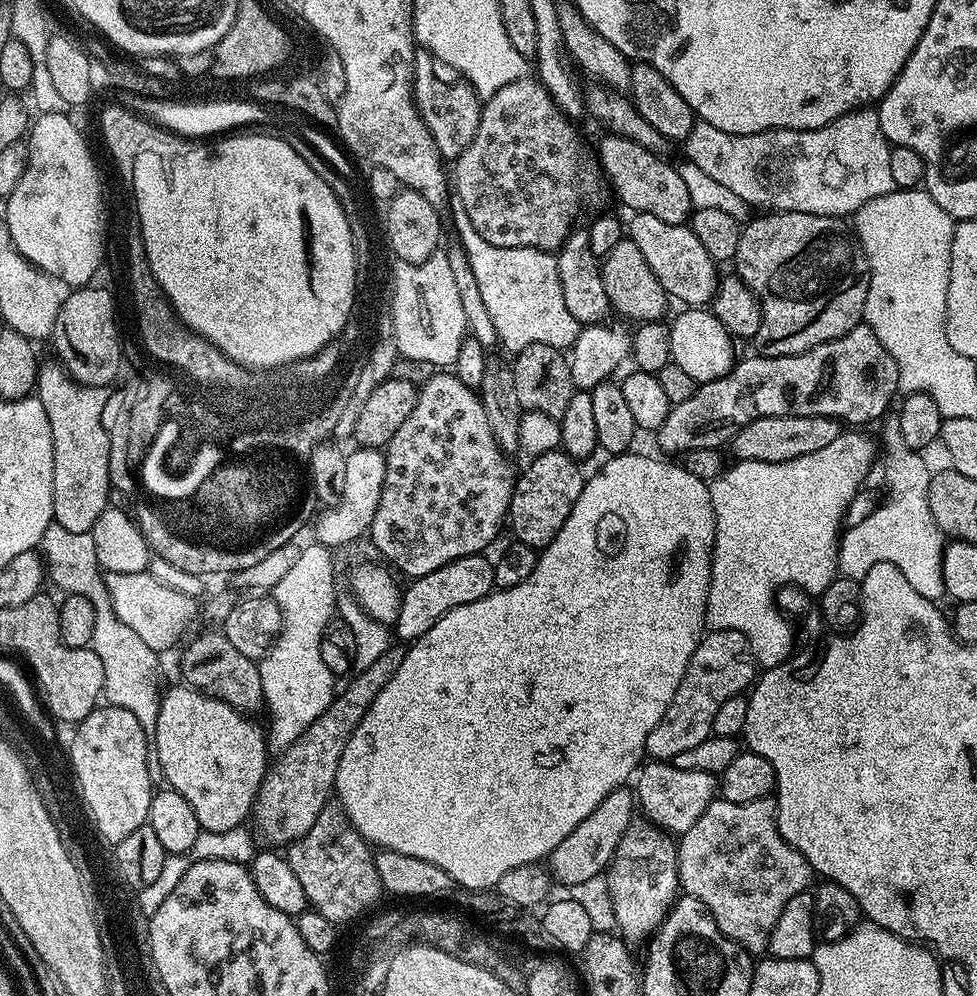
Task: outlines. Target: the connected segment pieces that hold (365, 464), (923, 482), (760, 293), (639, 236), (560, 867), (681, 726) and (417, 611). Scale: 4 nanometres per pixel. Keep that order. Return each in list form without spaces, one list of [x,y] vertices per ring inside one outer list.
[[[353,447],[353,452],[350,451],[345,455],[346,462],[346,486],[342,486],[342,498],[337,504],[325,507],[323,511],[315,517],[314,528],[316,524],[315,543],[325,544],[328,548],[339,550],[347,544],[352,544],[360,535],[367,533],[371,529],[374,522],[374,510],[378,510],[378,502],[382,498],[382,486],[386,478],[386,462],[384,461],[384,452],[378,448],[361,448]]]
[[[890,412],[887,413],[883,420],[881,421],[880,426],[882,426],[882,438],[880,437],[880,450],[882,457],[880,463],[882,462],[884,466],[884,478],[888,482],[888,497],[885,501],[884,499],[876,506],[876,508],[866,516],[863,520],[858,522],[857,526],[852,526],[843,531],[843,534],[840,537],[840,543],[837,544],[837,571],[843,579],[849,579],[854,581],[864,580],[867,571],[871,569],[877,562],[891,562],[902,571],[902,574],[905,575],[906,582],[910,583],[910,586],[913,587],[918,594],[921,594],[922,597],[933,602],[939,601],[939,596],[943,597],[945,595],[945,582],[942,578],[942,562],[944,561],[944,546],[946,543],[943,533],[940,531],[940,528],[937,526],[937,522],[934,520],[934,514],[930,511],[930,502],[929,502],[929,488],[930,482],[932,481],[932,468],[929,467],[927,462],[921,457],[923,456],[919,451],[915,449],[908,448],[906,442],[903,441],[902,428],[899,425],[899,413]]]
[[[773,212],[749,219],[740,229],[740,241],[734,261],[735,275],[750,286],[760,300],[762,326],[754,337],[759,355],[797,356],[814,346],[830,342],[846,334],[864,319],[864,303],[868,293],[868,259],[851,227],[839,216]]]
[[[635,213],[626,224],[627,239],[642,250],[654,278],[662,282],[665,292],[673,301],[681,300],[684,306],[711,305],[718,283],[717,261],[706,254],[702,242],[693,234],[688,224],[671,224],[654,218],[654,214]]]
[[[631,787],[616,788],[602,802],[598,802],[598,810],[590,814],[558,846],[551,856],[547,857],[546,864],[550,869],[550,875],[557,885],[560,884],[588,884],[596,875],[603,873],[616,856],[618,846],[622,842],[622,834],[626,834],[628,827],[632,825],[634,813],[638,805]]]
[[[711,630],[705,631],[700,638],[700,645],[694,650],[694,658],[690,658],[690,666],[686,666],[686,674],[678,686],[678,694],[674,694],[674,702],[662,714],[662,722],[650,730],[650,738],[646,738],[645,753],[653,761],[670,762],[678,754],[698,746],[698,742],[706,742],[706,738],[712,735],[714,726],[714,714],[718,714],[718,706],[726,702],[731,696],[739,696],[751,689],[758,676],[758,665],[752,658],[752,651],[746,642],[746,638],[738,630]]]
[[[487,555],[467,556],[466,558],[454,558],[454,562],[446,562],[446,566],[438,566],[438,570],[430,570],[430,574],[422,574],[411,581],[409,588],[403,589],[400,597],[400,609],[398,618],[394,625],[394,636],[405,642],[417,640],[438,618],[450,614],[454,606],[466,606],[466,602],[478,602],[478,598],[487,596],[494,588],[494,564],[491,559],[487,560]]]

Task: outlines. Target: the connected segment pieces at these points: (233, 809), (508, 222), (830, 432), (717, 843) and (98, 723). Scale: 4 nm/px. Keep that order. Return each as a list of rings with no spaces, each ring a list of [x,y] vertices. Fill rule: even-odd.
[[[197,688],[163,689],[158,710],[158,730],[156,749],[162,761],[162,774],[167,787],[173,788],[186,802],[198,818],[201,829],[206,832],[235,832],[240,824],[249,819],[252,803],[264,781],[264,774],[270,767],[270,749],[263,727],[255,724],[251,715],[231,708],[224,700],[208,696]]]
[[[536,78],[510,82],[483,101],[478,134],[474,134],[474,142],[454,161],[454,196],[460,199],[459,207],[466,218],[470,218],[470,226],[474,226],[490,246],[537,248],[555,253],[577,223],[580,207],[594,203],[600,191],[605,191],[602,169],[595,155],[584,149],[572,124]]]
[[[760,416],[754,422],[742,426],[738,434],[732,437],[730,449],[736,460],[757,460],[758,462],[790,462],[790,458],[802,458],[802,454],[814,454],[814,450],[823,450],[830,446],[834,438],[842,431],[841,421],[829,416]]]
[[[772,796],[758,798],[754,802],[730,802],[723,798],[713,800],[710,806],[706,806],[702,818],[698,818],[698,822],[694,822],[694,826],[679,837],[676,852],[680,855],[681,889],[687,895],[698,898],[711,914],[718,930],[750,954],[767,953],[770,934],[786,902],[790,902],[794,894],[809,891],[814,880],[812,867],[806,858],[794,850],[786,838],[782,838],[776,821],[776,802]]]
[[[98,706],[85,720],[79,721],[76,728],[77,734],[70,749],[71,773],[76,779],[80,799],[83,800],[91,823],[97,833],[100,831],[99,839],[104,842],[109,840],[109,845],[115,846],[122,842],[122,838],[126,838],[126,834],[138,830],[138,826],[142,826],[148,818],[154,791],[150,774],[146,770],[148,739],[142,734],[142,726],[138,726],[138,718],[134,718],[134,714],[111,706]]]

